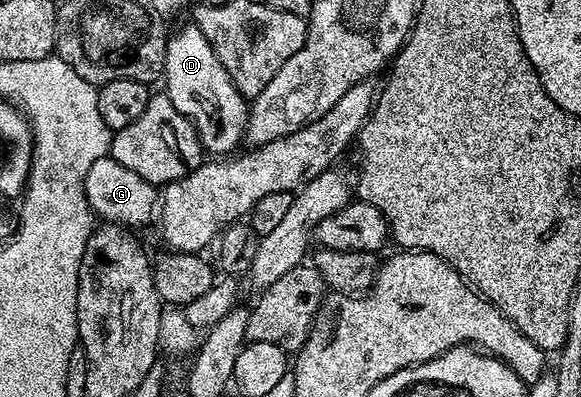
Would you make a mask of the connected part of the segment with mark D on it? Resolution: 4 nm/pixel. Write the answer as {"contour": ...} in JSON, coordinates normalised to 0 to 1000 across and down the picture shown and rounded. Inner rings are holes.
{"contour":[[[320,58],[313,73],[299,83],[296,76],[287,108],[282,204],[282,232],[294,259],[301,259],[301,280],[313,285],[336,320],[346,373],[355,388],[394,390],[408,363],[417,363],[422,312],[429,305],[429,264],[404,209],[398,209],[391,169],[377,159],[377,139],[370,139],[356,88],[349,88],[339,63]]]}

